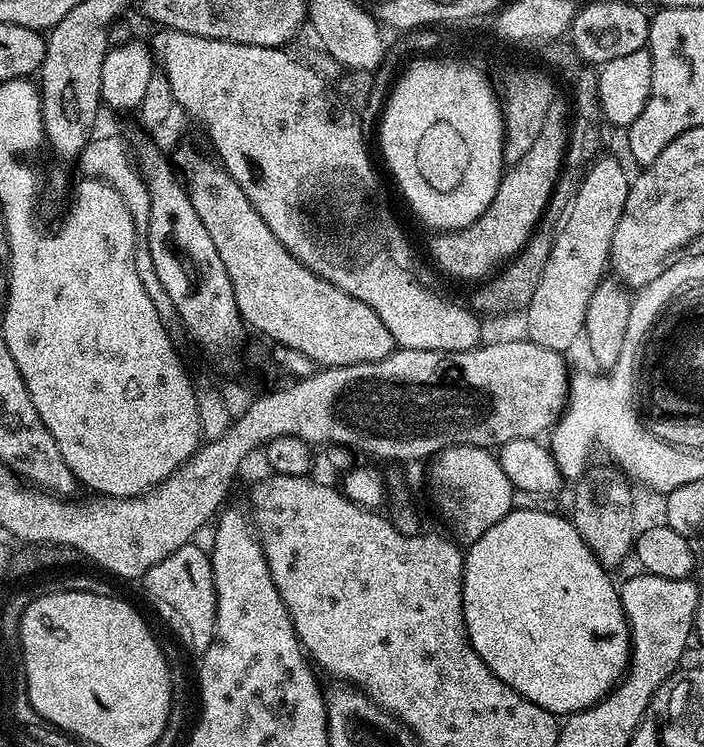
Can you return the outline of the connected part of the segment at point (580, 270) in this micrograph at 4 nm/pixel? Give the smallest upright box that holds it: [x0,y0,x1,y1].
[526,155,630,354]

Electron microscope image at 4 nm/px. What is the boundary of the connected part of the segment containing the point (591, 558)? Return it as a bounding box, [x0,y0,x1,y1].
[464,508,632,718]

